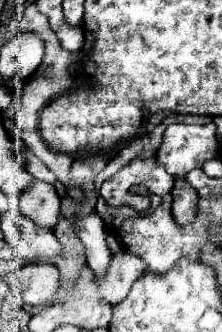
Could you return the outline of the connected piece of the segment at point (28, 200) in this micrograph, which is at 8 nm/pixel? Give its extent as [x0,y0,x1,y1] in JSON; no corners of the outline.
[21,179,59,227]

